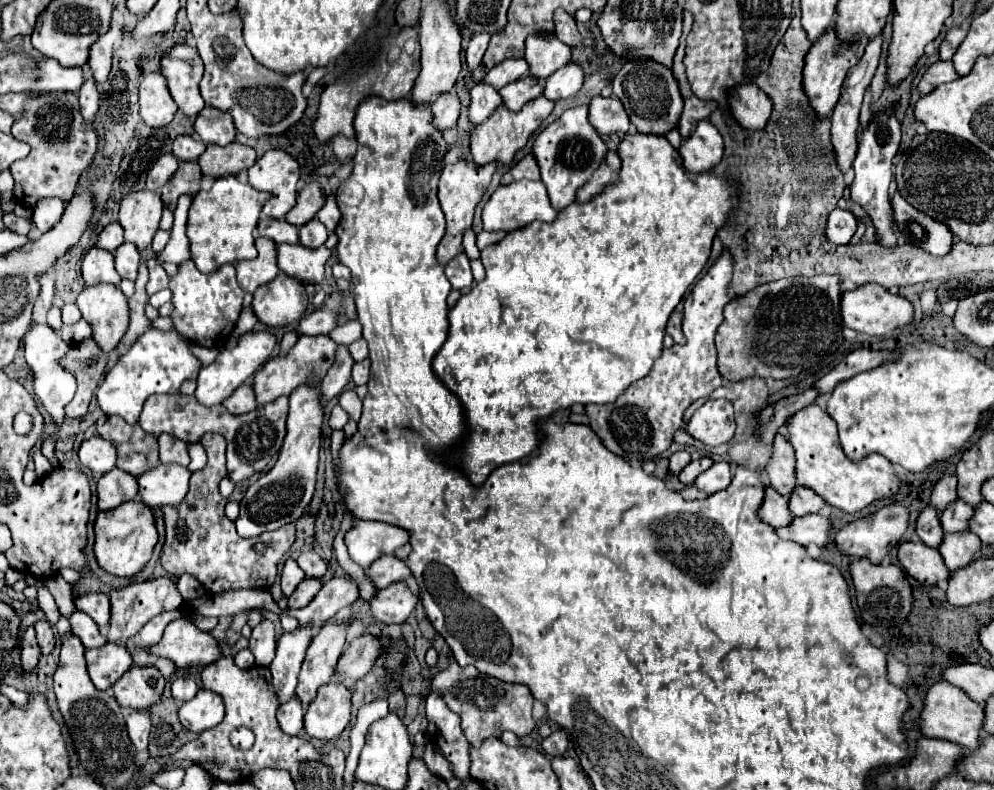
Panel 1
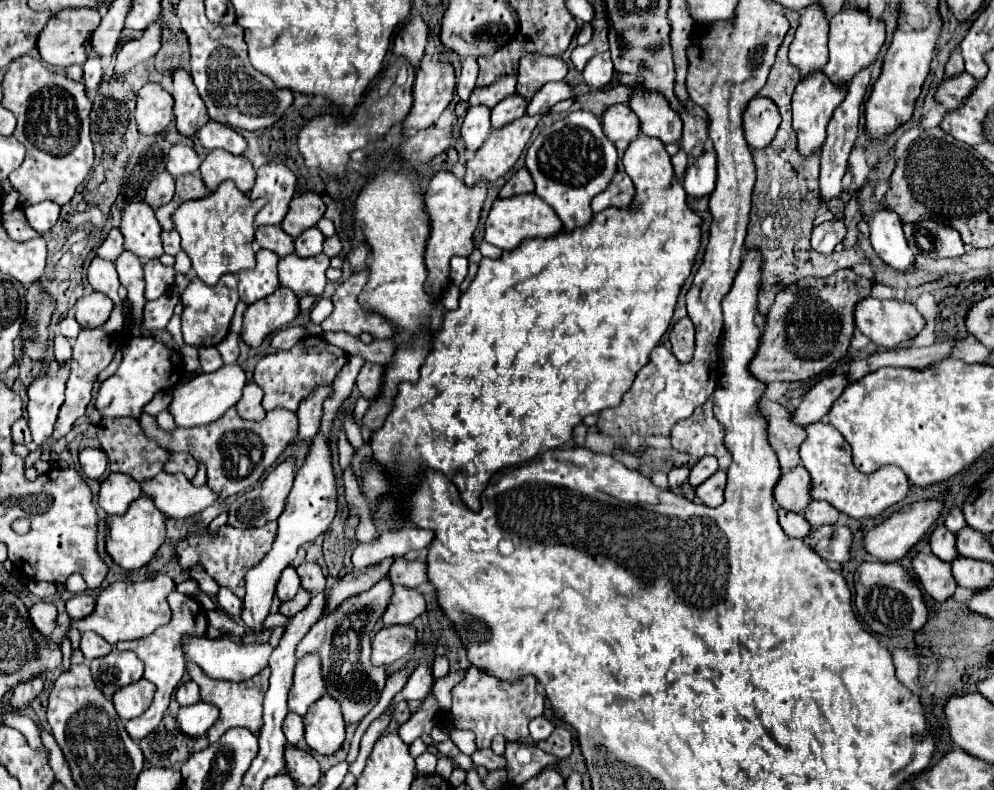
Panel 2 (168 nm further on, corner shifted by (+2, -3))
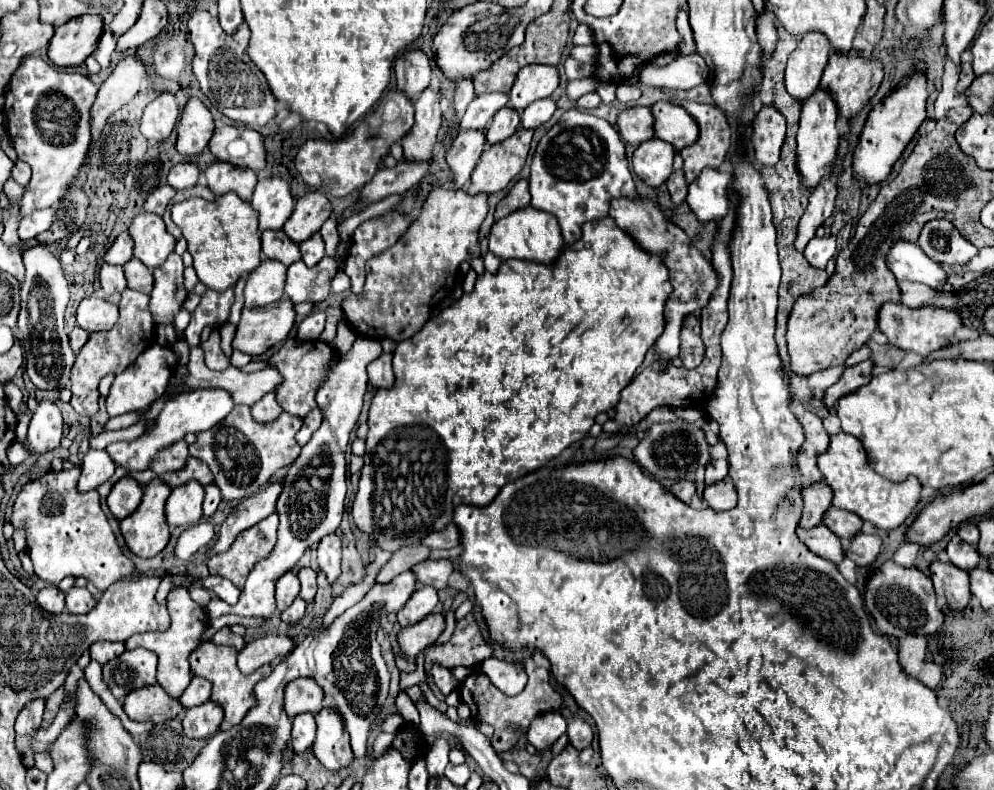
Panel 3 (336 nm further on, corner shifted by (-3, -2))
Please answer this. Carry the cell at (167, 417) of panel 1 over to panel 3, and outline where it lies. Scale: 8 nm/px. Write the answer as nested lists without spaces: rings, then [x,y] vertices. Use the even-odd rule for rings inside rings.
[[[235,405],[235,409],[217,423],[217,427],[197,435],[197,441],[189,445],[189,455],[199,457],[209,465],[223,501],[245,499],[257,493],[277,469],[291,465],[297,459],[301,447],[295,441],[295,433],[301,429],[301,423],[303,421],[299,417],[285,411],[271,423],[257,423],[253,421],[247,405]]]

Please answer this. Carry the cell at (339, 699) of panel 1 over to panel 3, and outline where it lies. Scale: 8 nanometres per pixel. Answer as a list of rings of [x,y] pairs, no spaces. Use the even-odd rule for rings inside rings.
[[[325,707],[315,715],[317,737],[313,741],[313,753],[331,771],[349,767],[353,753],[349,747],[349,735],[341,715],[333,707]]]

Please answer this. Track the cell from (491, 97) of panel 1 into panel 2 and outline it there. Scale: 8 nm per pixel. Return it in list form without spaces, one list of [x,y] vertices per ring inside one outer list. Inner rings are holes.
[[[484,106],[470,108],[464,122],[462,122],[462,128],[460,128],[464,148],[468,152],[478,150],[486,142],[486,138],[490,136],[490,130],[492,130],[490,108],[484,108]]]

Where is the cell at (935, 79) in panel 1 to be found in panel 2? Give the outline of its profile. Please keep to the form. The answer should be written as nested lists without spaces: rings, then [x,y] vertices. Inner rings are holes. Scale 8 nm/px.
[[[964,72],[960,78],[950,78],[948,82],[944,82],[936,92],[936,100],[948,110],[956,110],[972,94],[972,88],[976,88],[976,84],[978,80]]]

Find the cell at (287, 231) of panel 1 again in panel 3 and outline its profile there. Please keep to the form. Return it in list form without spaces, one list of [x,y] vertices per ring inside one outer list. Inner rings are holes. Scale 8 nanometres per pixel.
[[[267,229],[267,231],[263,231],[261,241],[263,241],[263,253],[269,259],[277,259],[285,265],[291,265],[301,259],[299,245],[295,241],[291,241],[283,231]]]

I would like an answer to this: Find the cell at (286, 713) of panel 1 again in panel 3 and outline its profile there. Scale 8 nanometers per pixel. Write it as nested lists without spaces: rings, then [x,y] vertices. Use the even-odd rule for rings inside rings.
[[[301,713],[297,717],[291,719],[293,723],[293,731],[291,731],[291,743],[293,743],[293,751],[301,753],[305,751],[313,739],[315,739],[315,719],[311,713]]]

